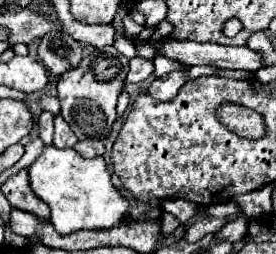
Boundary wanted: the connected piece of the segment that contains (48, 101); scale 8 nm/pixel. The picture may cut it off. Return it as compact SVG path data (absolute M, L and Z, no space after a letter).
M39 95L39 97L37 97L37 103L39 103L39 107L41 107L43 111L49 111L49 113L53 113L53 115L59 113L59 101L57 101L57 97Z

